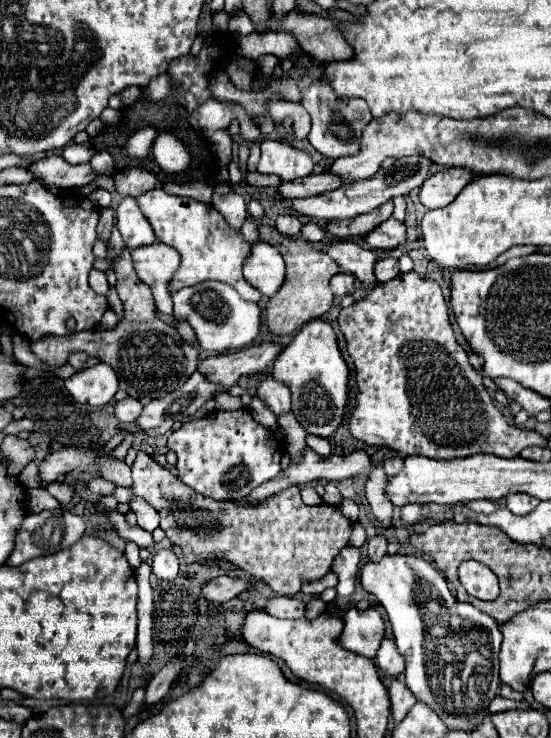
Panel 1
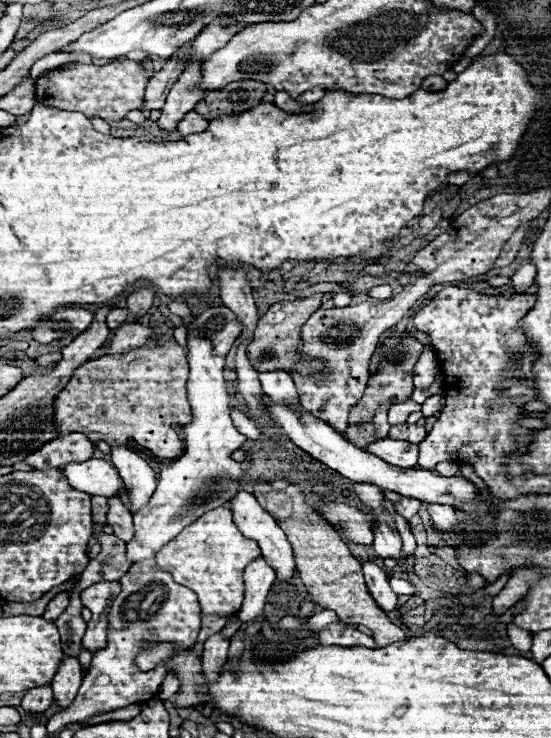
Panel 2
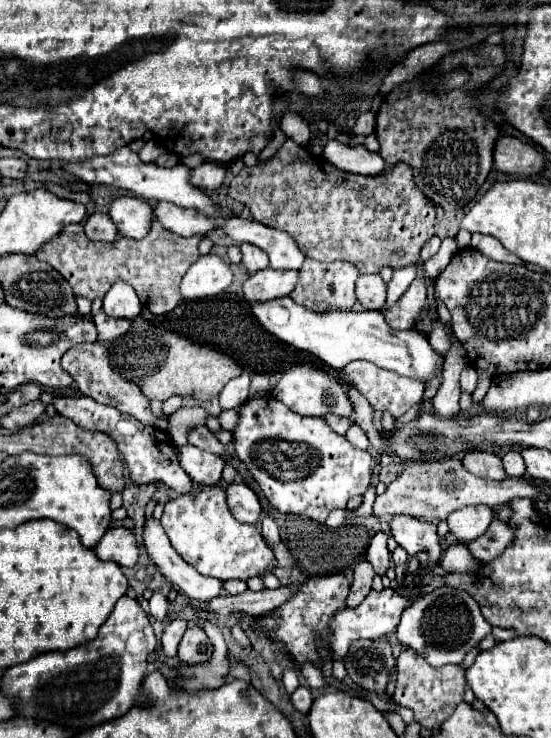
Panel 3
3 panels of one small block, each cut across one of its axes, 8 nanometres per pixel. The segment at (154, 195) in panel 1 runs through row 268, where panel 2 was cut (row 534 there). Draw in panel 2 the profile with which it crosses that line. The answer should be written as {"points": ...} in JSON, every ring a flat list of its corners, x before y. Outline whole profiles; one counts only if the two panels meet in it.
{"points":[[216,508,182,530,182,538,170,540,158,554,156,562,174,576,174,582,188,586,198,594,202,614,236,614,244,600,244,568,260,558,256,542,244,538,232,520,228,508]]}

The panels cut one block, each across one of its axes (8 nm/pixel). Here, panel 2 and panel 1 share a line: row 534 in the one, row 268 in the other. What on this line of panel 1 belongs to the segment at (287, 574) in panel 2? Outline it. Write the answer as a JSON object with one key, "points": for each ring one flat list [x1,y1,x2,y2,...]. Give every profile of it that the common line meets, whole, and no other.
{"points":[[266,242,254,244,250,258,244,264,244,276,264,296,274,296,286,278,286,268,280,252]]}

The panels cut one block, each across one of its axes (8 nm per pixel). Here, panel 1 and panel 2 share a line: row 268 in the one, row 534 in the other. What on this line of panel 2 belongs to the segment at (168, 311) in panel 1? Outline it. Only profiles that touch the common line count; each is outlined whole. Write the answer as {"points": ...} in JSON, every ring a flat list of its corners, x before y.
{"points":[[196,314,190,316,186,322,186,340,188,340,188,402,192,408,192,422,184,426,184,454,174,460,168,468,160,472,156,492,152,494,150,502,134,514,134,538,126,544,126,556,132,562,154,558,156,552,168,544,184,526,190,526,200,518,204,512,212,508,226,506,240,490,240,478,244,470,238,462,232,460,232,452,238,450,246,436,236,430,232,424,230,412,230,394,226,390,226,382,222,378,224,360,226,356,216,356,212,352,212,342,204,338,192,324,196,322]]}

